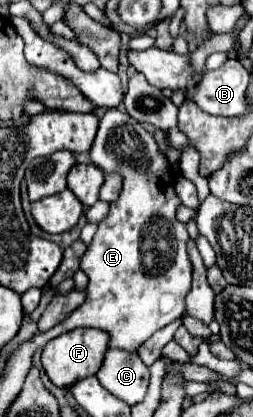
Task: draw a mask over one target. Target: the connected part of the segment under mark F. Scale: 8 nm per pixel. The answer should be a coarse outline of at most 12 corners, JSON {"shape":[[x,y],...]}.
{"shape":[[73,329],[47,343],[41,363],[69,389],[99,371],[109,333]]}

